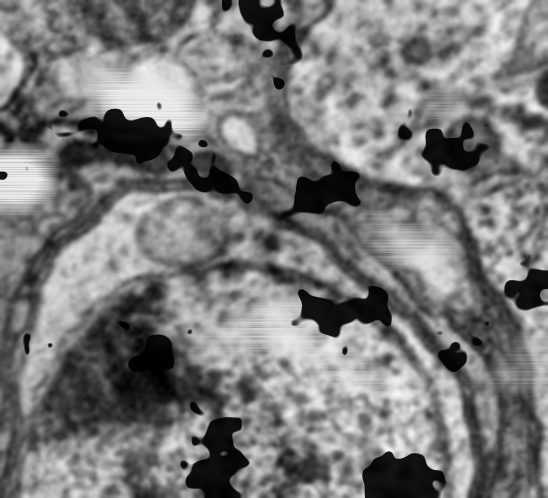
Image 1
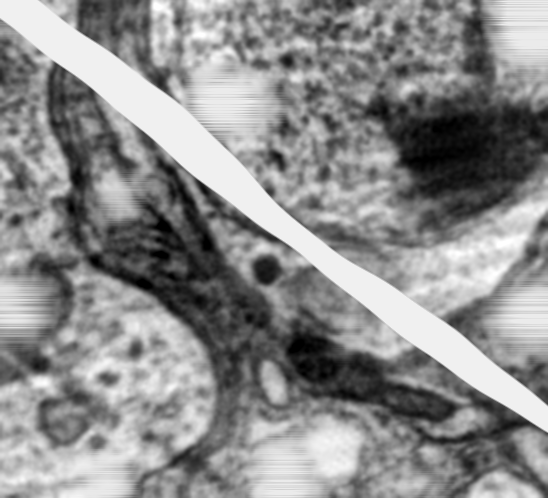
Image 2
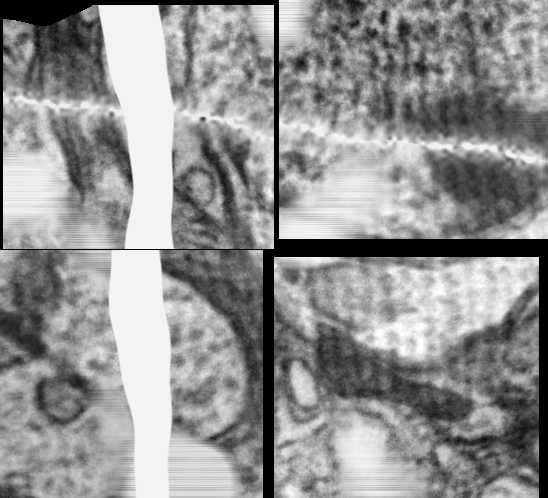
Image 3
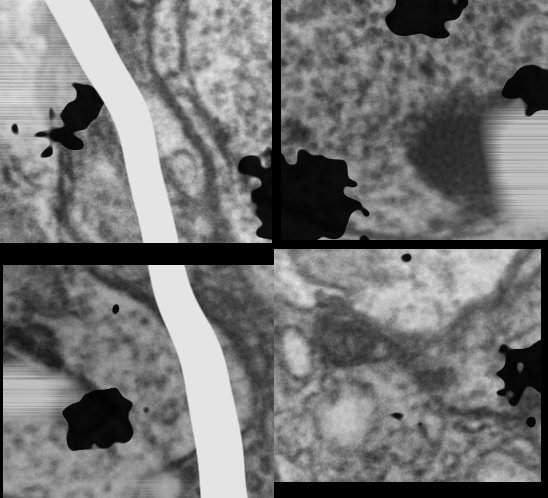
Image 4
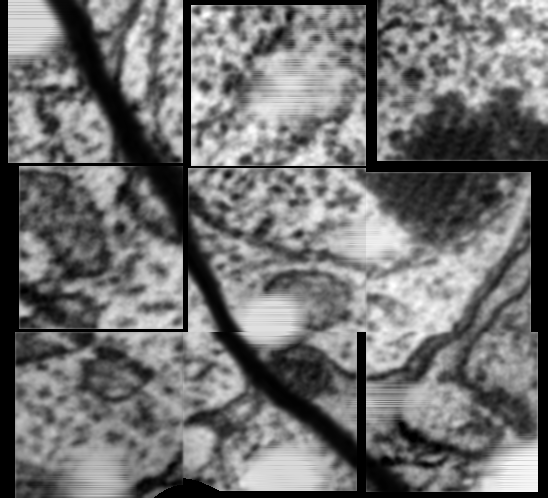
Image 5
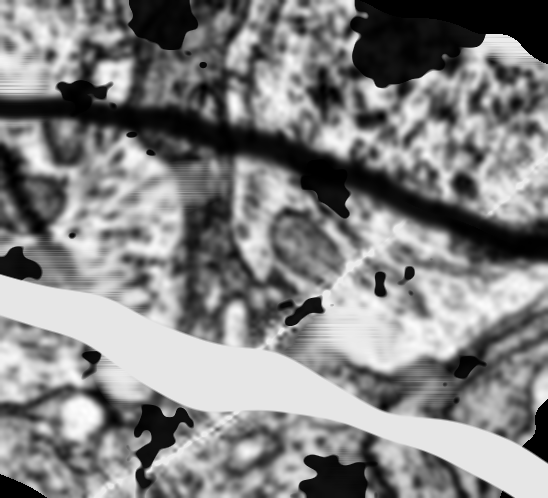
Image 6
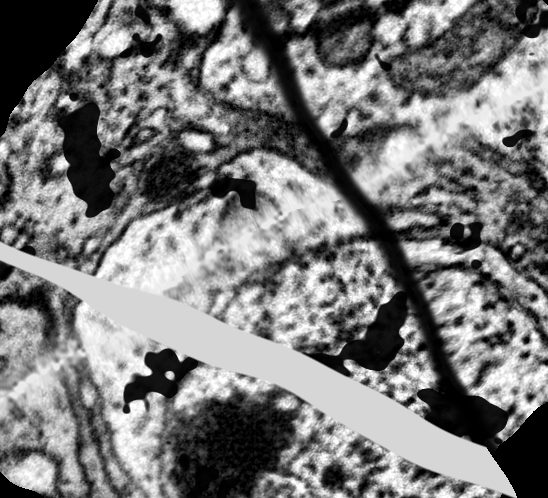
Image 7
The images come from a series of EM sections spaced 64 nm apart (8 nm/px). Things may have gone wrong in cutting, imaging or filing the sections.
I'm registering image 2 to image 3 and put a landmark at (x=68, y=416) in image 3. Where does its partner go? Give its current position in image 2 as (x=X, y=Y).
(x=71, y=436)

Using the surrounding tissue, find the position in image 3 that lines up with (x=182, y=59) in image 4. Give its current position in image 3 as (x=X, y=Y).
(x=189, y=74)

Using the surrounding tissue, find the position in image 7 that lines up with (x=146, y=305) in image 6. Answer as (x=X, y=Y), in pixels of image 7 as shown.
(x=244, y=70)

